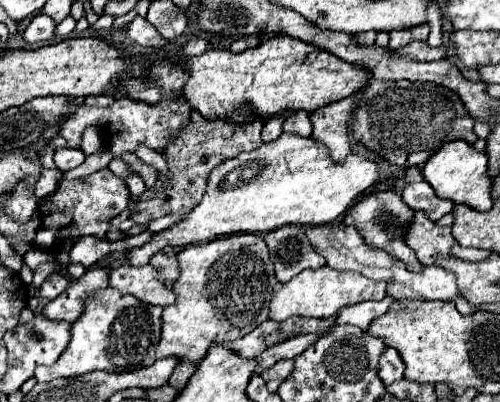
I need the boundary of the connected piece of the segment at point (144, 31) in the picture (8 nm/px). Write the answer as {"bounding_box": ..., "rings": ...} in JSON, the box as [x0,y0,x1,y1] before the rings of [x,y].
{"bounding_box":[124,16,168,50],"rings":[[[136,16],[136,18],[132,20],[132,24],[124,28],[124,32],[126,32],[136,44],[140,44],[140,46],[144,46],[144,48],[160,50],[162,46],[168,44],[168,40],[164,40],[164,38],[160,36],[160,32],[158,32],[150,22],[146,22],[142,16]]]}

